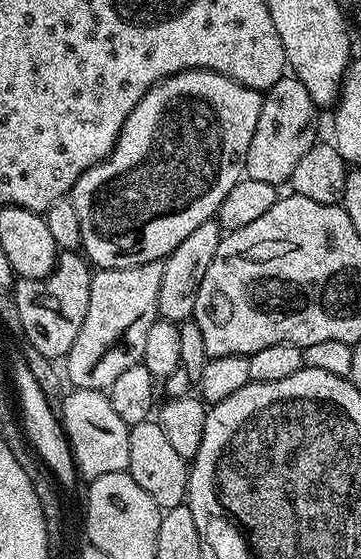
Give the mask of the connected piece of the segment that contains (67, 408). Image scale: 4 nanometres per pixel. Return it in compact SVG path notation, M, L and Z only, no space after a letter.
M80 387L68 390L63 397L61 422L71 444L75 469L84 480L90 481L105 477L105 473L127 470L131 428L117 415L107 393Z

